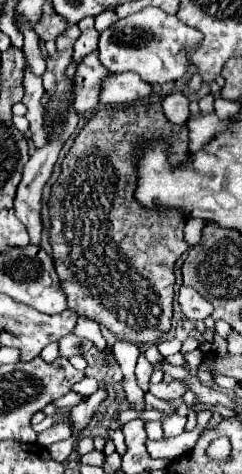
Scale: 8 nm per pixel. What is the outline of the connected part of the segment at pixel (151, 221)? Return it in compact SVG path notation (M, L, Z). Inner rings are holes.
M133 101L123 107L109 107L97 111L75 137L71 149L61 163L61 175L53 185L49 199L51 231L49 241L53 247L55 271L61 279L61 287L67 295L69 309L81 317L93 319L105 325L119 341L135 345L157 345L171 329L173 315L173 285L175 285L175 261L189 249L183 239L185 215L181 213L155 213L145 211L133 199L135 187L135 161L137 143L145 139L165 139L171 145L171 163L187 159L189 151L189 127L171 123L161 111L161 103Z

